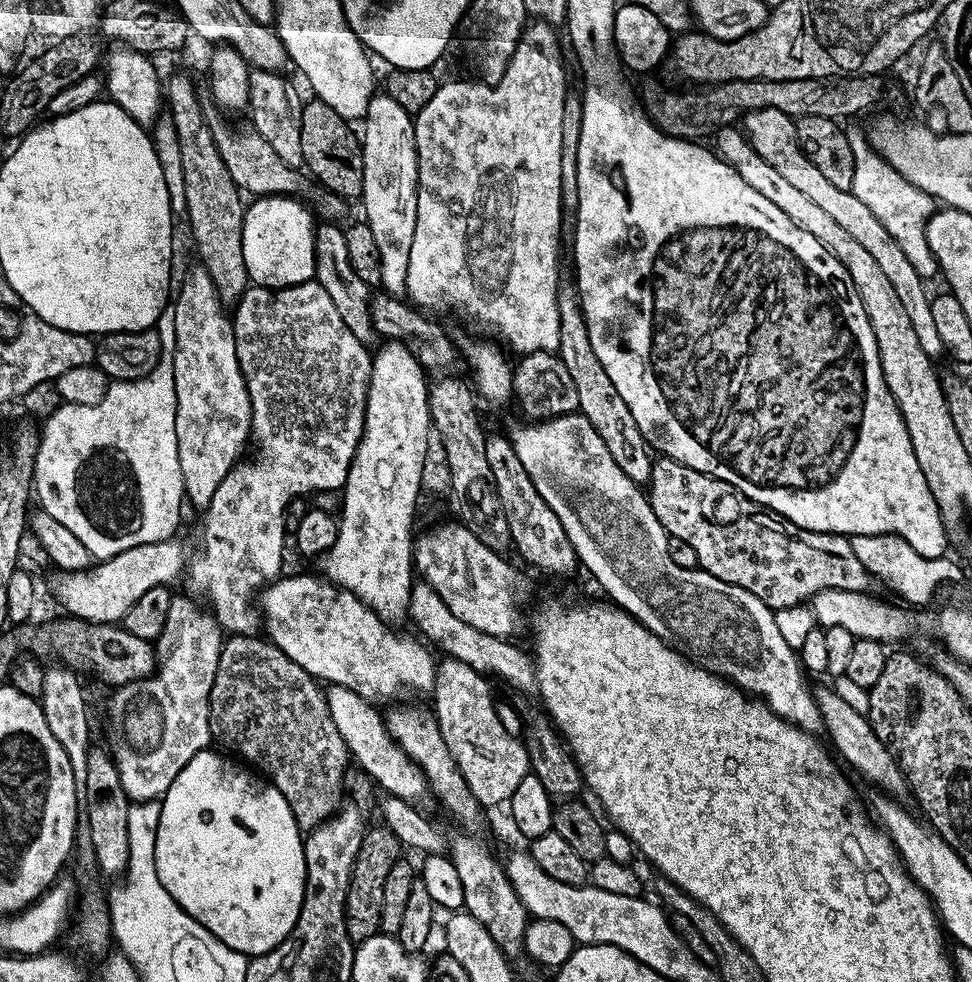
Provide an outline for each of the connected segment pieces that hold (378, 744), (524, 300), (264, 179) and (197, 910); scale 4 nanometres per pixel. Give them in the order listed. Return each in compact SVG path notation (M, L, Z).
M328 684L324 693L330 714L334 718L334 726L338 726L338 734L342 734L342 738L346 742L351 759L358 763L359 771L365 772L372 780L373 785L377 789L385 788L383 791L390 796L397 796L407 802L407 804L416 804L423 798L424 792L429 791L428 779L424 777L424 772L411 758L406 754L406 750L402 750L402 746L398 746L398 742L394 742L394 738L388 732L388 725L382 712L379 712L375 703L363 700L358 694L354 694L354 690L350 690L346 686L338 686L337 684Z
M532 22L525 27L517 42L517 48L513 52L505 74L501 80L494 85L481 83L479 85L480 92L472 92L472 84L468 80L452 80L449 84L441 83L437 87L434 98L430 98L430 102L426 102L426 106L422 106L420 112L415 113L414 123L416 125L416 169L418 170L418 178L416 179L416 225L414 226L414 243L410 245L410 266L406 276L406 293L407 299L411 301L417 309L432 310L428 308L444 308L448 304L448 300L457 300L460 308L464 312L469 312L476 320L481 320L484 324L489 324L496 332L504 335L503 343L516 351L516 354L525 352L556 352L560 347L560 314L558 312L558 286L562 279L560 273L560 216L562 217L562 209L560 199L562 198L562 114L564 113L564 99L570 95L568 88L568 76L564 73L564 56L560 53L560 40L556 37L557 29L551 24L543 22Z
M215 107L204 108L204 117L210 126L210 134L218 146L218 154L222 154L222 162L226 162L226 170L230 170L230 178L234 178L237 188L249 197L262 196L295 196L307 197L310 180L300 168L291 168L278 158L278 154L270 147L270 142L262 138L251 126L245 128L231 128L225 117Z
M205 750L194 754L194 758L190 758L190 762L186 762L186 766L180 771L178 778L174 778L174 782L163 794L160 805L160 821L156 831L158 878L162 882L162 886L166 886L170 898L174 898L174 902L178 902L180 909L186 914L190 914L190 918L194 918L196 923L202 925L206 930L210 930L210 934L214 934L214 938L223 942L231 952L241 952L245 958L261 956L277 948L292 933L298 922L298 914L302 910L304 887L306 886L304 836L302 835L302 829L296 825L296 819L286 802L286 798L282 798L282 794L273 784L269 784L263 779L260 779L261 781L252 780L253 773L251 771L248 771L249 773L243 772L239 768L241 765L235 759L229 758L219 751L216 751L217 753L212 751Z

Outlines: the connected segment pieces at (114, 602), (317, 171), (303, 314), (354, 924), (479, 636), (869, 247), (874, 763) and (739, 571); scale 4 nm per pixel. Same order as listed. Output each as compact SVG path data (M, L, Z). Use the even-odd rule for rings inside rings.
M173 538L160 540L156 544L134 546L122 554L111 556L109 560L99 561L91 570L61 571L56 580L56 596L69 611L69 615L87 620L89 624L115 624L123 621L130 606L134 606L134 602L138 602L146 590L172 586L179 578L184 568L184 548L178 541Z
M309 99L301 107L300 125L302 126L303 167L313 181L316 180L324 190L345 198L364 195L364 149L361 141L352 133L353 125L344 120L326 102Z
M315 282L307 284L294 284L289 288L265 288L250 286L241 294L239 300L234 305L236 314L231 317L234 332L234 342L237 343L237 358L240 363L241 372L245 378L246 390L249 391L250 406L252 407L252 428L251 439L256 440L260 447L260 456L253 458L249 464L241 463L238 468L240 476L237 474L228 475L214 492L213 500L208 508L203 509L204 533L200 536L200 557L192 564L192 588L193 593L201 592L206 599L212 603L211 611L220 623L221 629L225 633L237 636L255 636L262 628L262 613L254 603L258 593L267 588L273 580L281 575L280 567L284 564L284 512L291 503L293 497L307 497L307 492L332 492L336 484L347 485L353 475L352 468L356 464L355 454L360 445L360 439L364 433L364 419L366 418L366 398L368 397L368 383L372 373L372 356L369 349L354 334L350 334L350 326L342 322L338 310L334 306L330 294L322 290L322 286Z
M387 826L380 828L369 827L362 838L362 846L356 855L352 867L350 886L344 903L344 921L348 937L359 942L377 935L380 932L380 919L382 918L382 886L386 882L386 874L394 867L394 862L402 859L402 845Z
M420 582L413 587L408 610L410 620L420 627L419 635L429 645L437 644L444 651L445 657L466 662L466 666L483 672L489 678L497 676L498 679L505 680L510 687L516 688L512 690L528 694L536 688L536 665L529 653L527 656L518 645L512 644L516 642L511 639L491 636L482 630L474 630L474 626L466 626L466 622L454 618L454 614L450 614L450 606L446 606L446 602L438 598L438 594L428 583Z
M759 108L743 117L742 128L752 144L752 149L763 160L770 162L770 166L774 166L774 170L778 170L782 178L787 178L797 190L806 194L806 198L811 198L825 214L830 214L830 218L834 218L834 222L838 222L838 226L842 226L842 230L846 230L846 234L850 234L854 242L859 242L874 257L874 262L878 262L882 274L886 274L890 286L894 286L894 290L898 293L898 299L902 301L902 310L906 310L906 318L910 318L910 326L914 326L914 334L918 334L918 342L922 350L926 350L926 354L930 357L943 357L945 350L934 323L930 292L924 289L925 281L910 262L910 258L906 258L902 246L894 242L890 230L886 230L886 226L882 226L882 222L874 218L869 208L862 202L858 202L853 192L838 190L838 186L833 186L818 171L818 166L814 166L814 162L806 158L806 154L796 141L796 120L782 114L782 110Z
M828 686L828 688L816 688L814 695L816 697L816 705L820 708L820 719L822 721L823 729L827 732L833 744L836 746L835 751L854 768L862 772L868 779L873 780L876 784L881 784L883 791L888 794L896 794L892 792L904 792L906 785L904 782L904 775L900 772L900 767L896 765L896 759L890 755L888 748L884 741L878 738L876 729L873 728L872 723L867 718L867 715L858 710L854 710L846 702L842 702L842 698L838 698L835 687Z
M660 458L652 465L652 478L646 495L664 531L669 537L682 538L690 544L697 555L699 567L714 574L714 578L722 578L722 582L730 582L734 586L742 586L742 590L750 590L750 594L762 598L762 602L766 602L770 609L792 608L803 600L804 603L811 601L822 590L831 588L869 591L868 571L866 566L862 566L862 562L858 562L858 554L854 554L849 537L799 528L786 517L746 498L737 488L718 478L702 474L676 460Z

